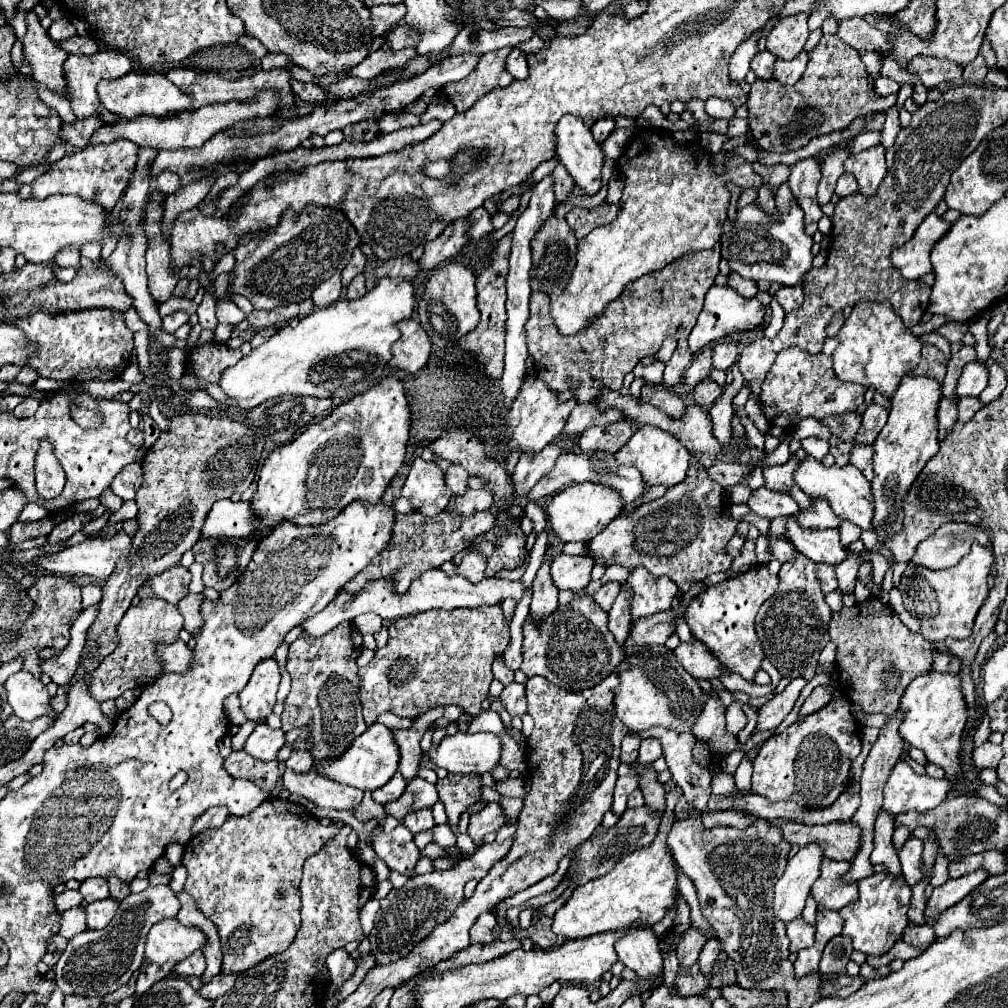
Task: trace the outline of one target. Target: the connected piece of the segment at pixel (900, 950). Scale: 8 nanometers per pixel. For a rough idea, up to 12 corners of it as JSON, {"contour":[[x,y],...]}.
{"contour":[[903,940],[879,958],[869,956],[873,968],[889,964],[895,958],[911,960],[925,948],[905,944]]}

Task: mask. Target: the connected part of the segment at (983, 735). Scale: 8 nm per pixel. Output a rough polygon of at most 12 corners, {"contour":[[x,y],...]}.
{"contour":[[989,718],[981,722],[975,730],[973,746],[981,746],[987,742],[991,730],[989,730]]}

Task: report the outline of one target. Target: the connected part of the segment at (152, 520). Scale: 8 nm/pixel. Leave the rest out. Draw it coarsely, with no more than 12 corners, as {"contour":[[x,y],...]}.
{"contour":[[181,414],[143,458],[139,530],[87,632],[99,658],[137,588],[179,564],[267,436]]}

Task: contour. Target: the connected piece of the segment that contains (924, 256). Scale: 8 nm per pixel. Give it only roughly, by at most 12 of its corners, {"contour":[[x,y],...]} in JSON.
{"contour":[[929,214],[913,238],[893,252],[909,280],[933,270],[929,254],[951,224]]}

